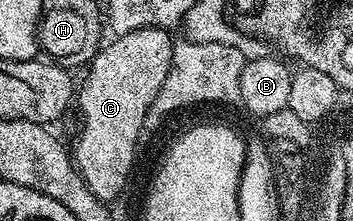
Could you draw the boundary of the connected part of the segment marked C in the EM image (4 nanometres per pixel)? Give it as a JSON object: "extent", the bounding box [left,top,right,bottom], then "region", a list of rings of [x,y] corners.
{"extent":[73,25,176,203],"region":[[[156,25],[131,27],[128,33],[120,35],[116,41],[108,40],[96,53],[95,58],[86,66],[87,78],[83,86],[77,89],[77,109],[83,126],[79,129],[79,138],[73,145],[73,160],[83,176],[83,182],[97,195],[97,199],[108,203],[127,185],[127,176],[135,165],[135,148],[139,145],[139,136],[145,133],[143,124],[145,115],[157,99],[157,91],[165,83],[165,75],[169,75],[169,67],[173,59],[176,42],[171,41],[172,34],[166,29],[159,29]]]}

